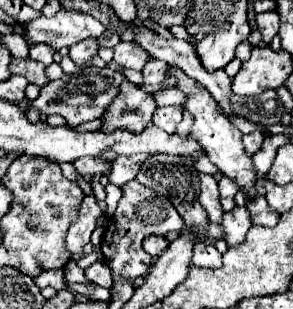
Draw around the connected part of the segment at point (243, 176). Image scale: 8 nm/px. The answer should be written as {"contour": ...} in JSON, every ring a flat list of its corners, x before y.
{"contour":[[170,68,168,70,168,76,174,76,176,78,176,86,188,94,188,102,184,104,186,110,192,112,194,116,194,126,192,126,192,138,196,138,200,142,200,146,206,150,210,162,230,180,234,180,250,200,254,200,258,194,256,194,256,168,252,164,252,158,246,156,246,150,244,150,244,144,242,144,242,132,226,118,222,116,218,110,216,110,216,102,212,102,212,96,204,90,204,86,192,82,192,78,188,78,186,74,180,74,180,70,176,68]]}

